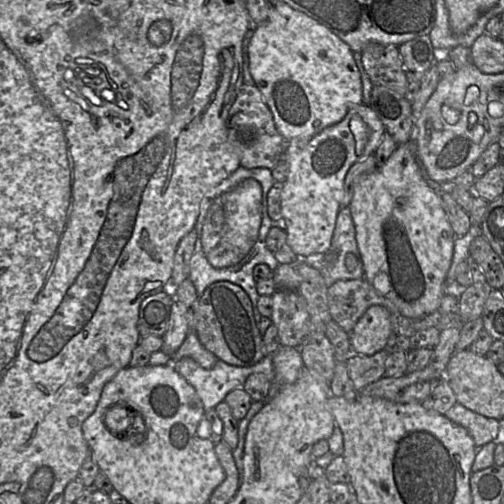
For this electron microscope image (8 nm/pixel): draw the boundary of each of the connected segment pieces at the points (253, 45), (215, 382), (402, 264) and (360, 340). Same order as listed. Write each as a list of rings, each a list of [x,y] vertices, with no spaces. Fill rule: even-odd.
[[[284,2],[272,5],[267,20],[255,27],[248,47],[248,68],[284,139],[282,156],[271,169],[276,182],[286,180],[291,157],[312,137],[343,120],[350,105],[363,103],[361,77],[349,45],[324,25]]]
[[[159,350],[150,354],[149,364],[151,366],[172,364],[174,369],[195,389],[205,411],[214,409],[219,403],[224,401],[230,391],[243,388],[246,379],[253,373],[264,374],[270,382],[275,380],[275,371],[271,355],[265,356],[258,363],[249,367],[232,366],[218,359],[212,369],[204,369],[189,357],[181,358],[172,363],[171,357],[162,350]]]
[[[413,139],[398,145],[383,166],[360,179],[354,188],[349,208],[363,263],[364,279],[380,295],[389,299],[405,317],[422,318],[434,312],[444,296],[446,276],[457,236],[442,207],[439,191],[431,189],[420,173]]]
[[[381,305],[370,306],[349,333],[352,352],[371,356],[383,350],[393,335],[389,311]]]

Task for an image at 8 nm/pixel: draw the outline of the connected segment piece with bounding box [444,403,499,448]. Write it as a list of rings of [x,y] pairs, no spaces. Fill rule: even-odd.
[[[459,403],[454,404],[444,416],[464,427],[478,448],[488,442],[493,442],[498,436],[499,420],[480,415]]]

